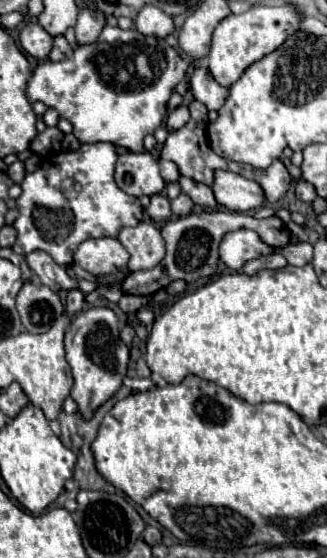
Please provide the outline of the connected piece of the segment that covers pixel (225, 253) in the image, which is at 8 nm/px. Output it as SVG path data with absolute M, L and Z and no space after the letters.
M238 229L232 233L226 233L220 245L220 259L230 267L240 271L244 267L246 261L258 259L262 255L270 255L276 249L262 243L262 239L258 239L256 231L250 229Z

